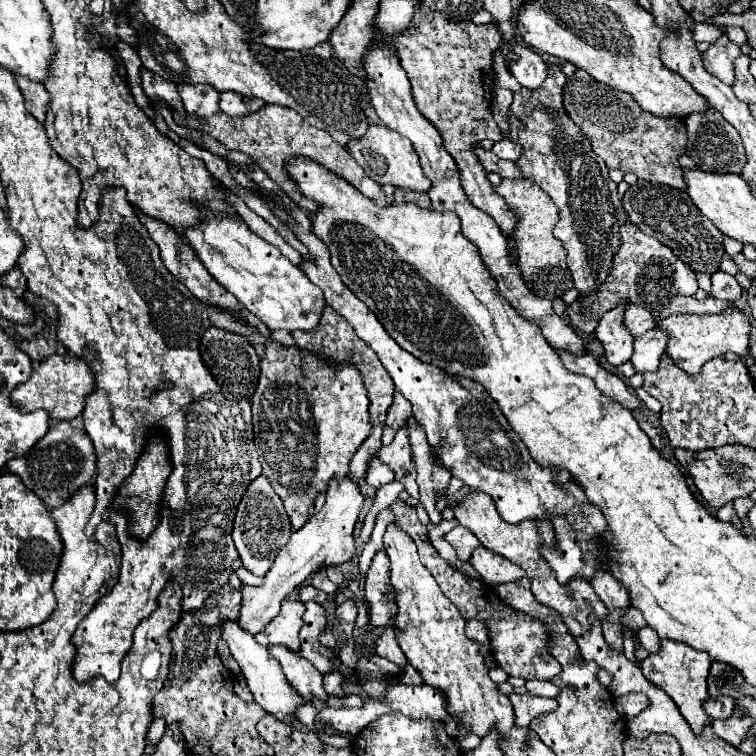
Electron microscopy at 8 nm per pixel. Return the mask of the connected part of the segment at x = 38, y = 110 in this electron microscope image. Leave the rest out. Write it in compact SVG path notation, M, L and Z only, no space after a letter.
M16 75L16 81L18 81L18 87L24 95L24 105L26 109L40 121L44 123L44 117L46 117L46 105L48 105L48 93L46 89L42 89L42 83L38 81L32 81L32 79L26 79L22 75Z

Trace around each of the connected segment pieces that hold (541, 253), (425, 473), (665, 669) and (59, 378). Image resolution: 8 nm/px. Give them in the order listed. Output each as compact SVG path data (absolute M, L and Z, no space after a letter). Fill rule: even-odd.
M504 179L496 187L496 193L506 199L508 207L512 209L518 221L514 237L516 237L516 247L518 247L518 265L520 265L524 283L536 297L542 297L548 301L562 297L574 283L568 273L568 265L564 261L564 249L560 241L556 241L556 237L552 235L552 229L558 217L556 205L548 197L548 193L544 193L544 189L540 189L538 185L532 185L532 181L528 179L520 179L520 181Z
M406 423L404 427L408 427L408 431L410 431L412 461L418 471L416 483L420 487L420 501L422 501L424 509L428 511L430 521L440 523L442 513L436 509L436 501L438 501L438 497L444 495L440 485L448 485L448 481L452 479L452 473L448 467L445 467L440 461L436 461L432 447L426 441L426 433L424 433L422 425L410 427Z
M662 641L660 651L656 655L648 655L648 659L642 661L644 677L662 691L666 691L666 695L676 703L682 717L688 721L690 729L696 735L700 735L702 729L712 721L704 711L704 703L710 697L706 687L708 669L710 669L710 657L706 653L700 653L688 645L680 645L678 641Z
M50 355L44 361L36 363L32 377L26 383L18 385L10 397L12 397L12 403L24 413L44 409L48 411L52 421L70 421L84 411L86 397L94 389L96 389L94 373L84 359L78 359L72 355Z

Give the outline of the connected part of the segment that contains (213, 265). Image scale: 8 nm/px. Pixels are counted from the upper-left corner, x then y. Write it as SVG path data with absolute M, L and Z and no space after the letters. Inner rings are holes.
M218 217L200 223L188 229L184 237L208 273L268 329L286 329L292 333L296 329L314 331L318 327L322 309L326 307L322 289L316 287L302 269L292 265L278 247L250 231L240 217Z

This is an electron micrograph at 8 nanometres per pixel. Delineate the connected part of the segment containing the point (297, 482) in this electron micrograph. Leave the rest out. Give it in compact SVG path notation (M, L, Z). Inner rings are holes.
M276 341L268 343L260 361L260 379L252 395L252 425L262 475L266 475L274 491L284 501L292 531L298 531L310 519L308 511L318 493L328 489L328 481L332 477L346 477L348 461L370 433L368 395L364 393L358 369L352 365L326 365L324 359L312 359L310 353L304 353L298 347L284 347Z

